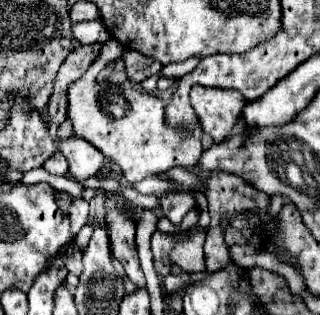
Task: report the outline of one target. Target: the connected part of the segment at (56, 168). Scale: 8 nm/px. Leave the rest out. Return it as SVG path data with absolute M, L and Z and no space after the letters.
M56 152L54 156L50 156L50 160L44 164L44 168L46 168L50 174L64 176L64 174L68 172L68 162L66 162L66 158L64 158L60 152Z

